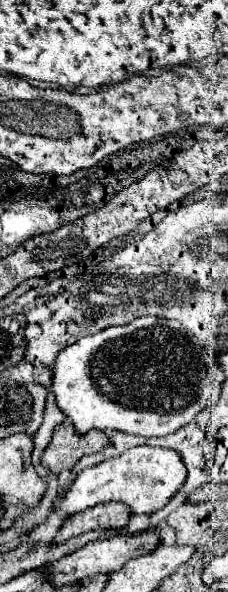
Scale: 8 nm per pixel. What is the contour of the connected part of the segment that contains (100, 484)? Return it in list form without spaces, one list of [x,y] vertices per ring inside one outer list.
[[[132,447],[124,451],[120,457],[108,459],[96,467],[90,467],[82,471],[68,493],[60,499],[56,513],[60,515],[74,515],[88,507],[94,507],[98,503],[106,501],[122,501],[126,503],[134,513],[156,513],[164,505],[170,503],[170,499],[180,491],[180,487],[186,481],[186,467],[182,463],[182,457],[172,449],[160,449],[160,447]]]

